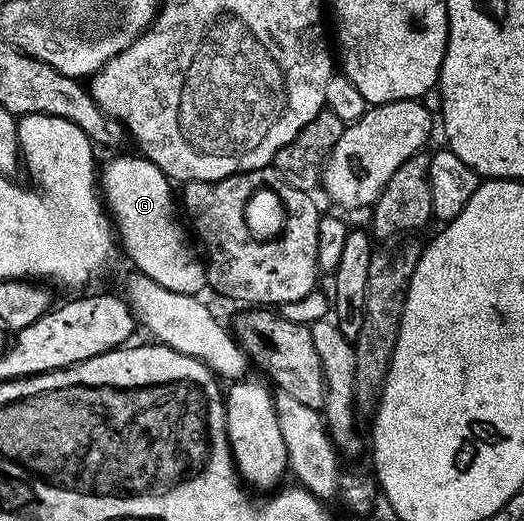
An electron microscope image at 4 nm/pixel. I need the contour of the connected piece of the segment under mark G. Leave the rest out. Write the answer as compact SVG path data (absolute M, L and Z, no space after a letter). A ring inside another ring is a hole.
M134 155L119 156L101 168L101 196L113 221L118 243L140 273L166 290L191 296L202 293L201 290L207 288L205 260L181 219L176 193L175 196L171 193L172 181L154 162Z

